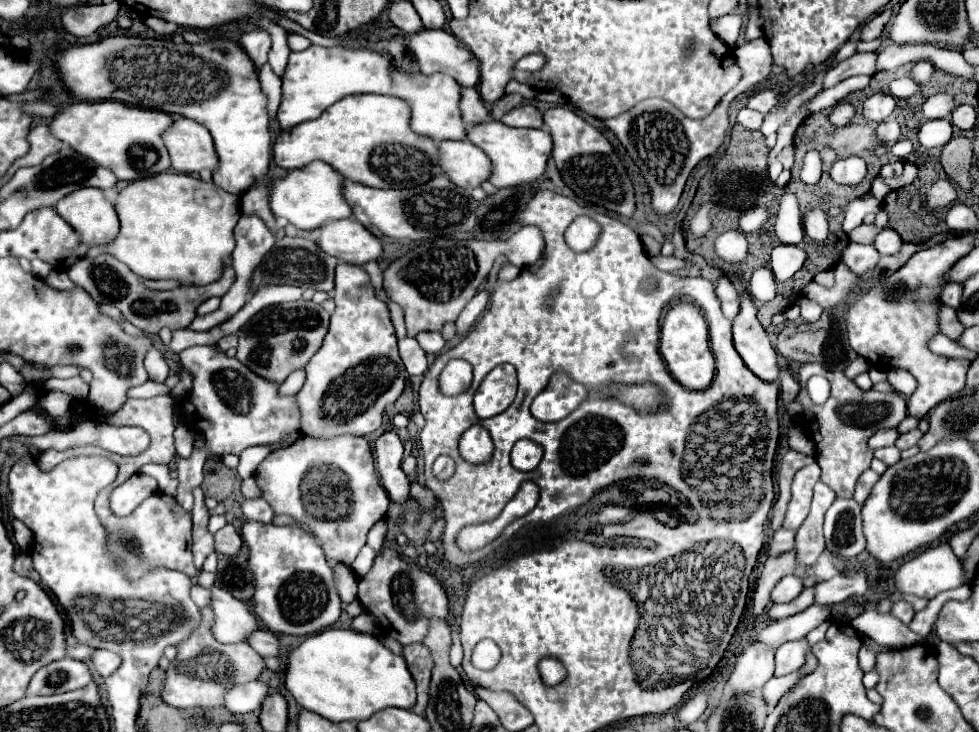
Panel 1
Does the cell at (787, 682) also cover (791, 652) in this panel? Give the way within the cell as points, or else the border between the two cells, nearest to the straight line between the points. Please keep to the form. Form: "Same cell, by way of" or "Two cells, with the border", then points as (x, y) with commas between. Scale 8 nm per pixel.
Two cells, with the border (774, 676), (785, 676), (791, 674), (792, 672), (795, 672), (796, 670), (799, 670), (805, 664), (805, 657), (807, 656), (807, 653), (811, 651)

